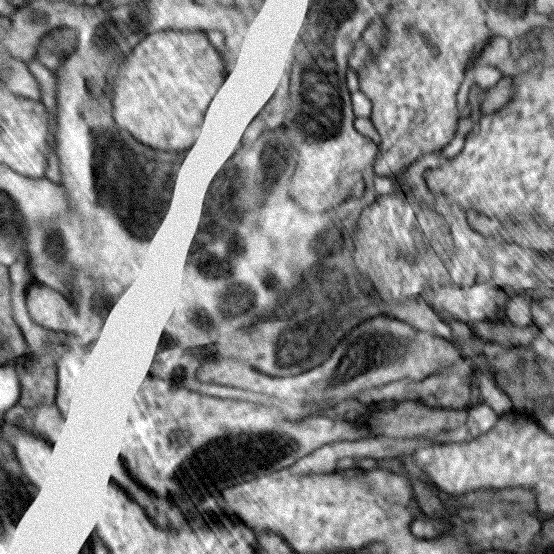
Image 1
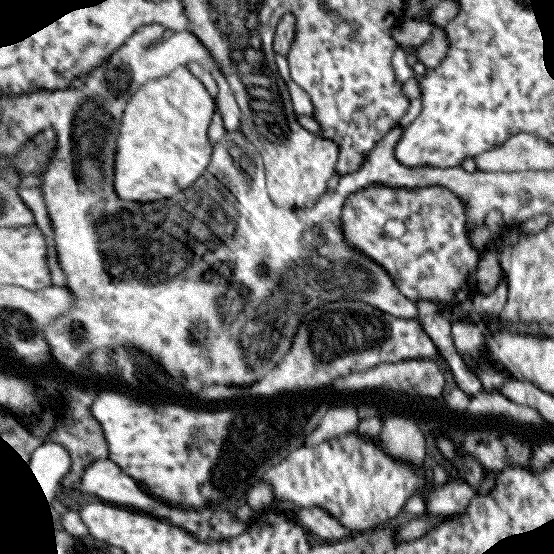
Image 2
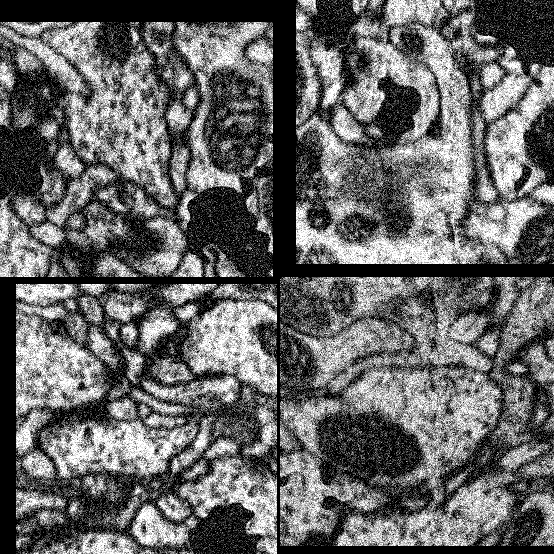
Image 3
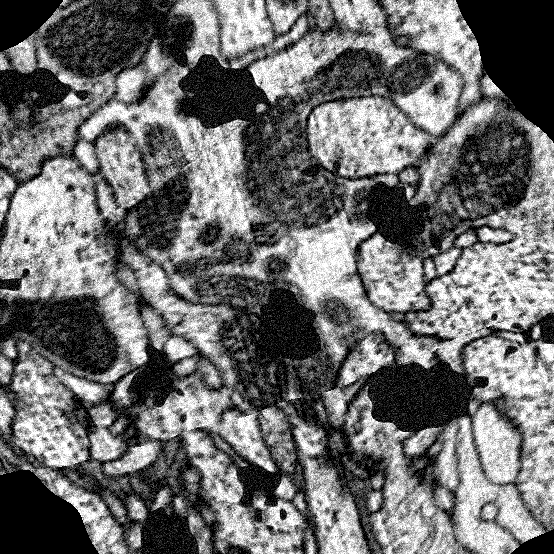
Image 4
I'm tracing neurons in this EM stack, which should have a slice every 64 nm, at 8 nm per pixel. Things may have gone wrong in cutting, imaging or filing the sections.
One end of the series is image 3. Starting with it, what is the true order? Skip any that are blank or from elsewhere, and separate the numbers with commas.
3, 1, 2, 4

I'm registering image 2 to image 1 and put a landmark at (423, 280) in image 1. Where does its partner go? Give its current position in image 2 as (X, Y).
(418, 245)

